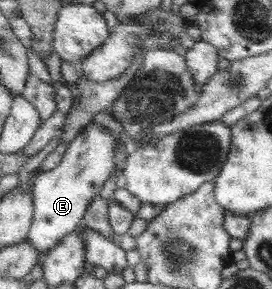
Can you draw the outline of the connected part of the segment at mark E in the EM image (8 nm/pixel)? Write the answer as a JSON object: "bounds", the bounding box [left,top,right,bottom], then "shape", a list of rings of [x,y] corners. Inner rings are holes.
{"bounds":[28,123,117,256],"shape":[[[91,123],[70,143],[57,168],[33,175],[31,190],[36,215],[28,241],[42,256],[61,243],[65,236],[81,229],[89,205],[101,194],[105,183],[115,172],[115,144],[117,140],[105,126]]]}

